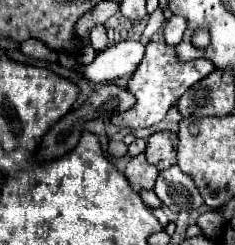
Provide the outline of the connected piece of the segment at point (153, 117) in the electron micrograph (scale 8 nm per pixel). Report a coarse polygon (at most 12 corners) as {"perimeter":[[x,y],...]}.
{"perimeter":[[165,42],[145,46],[127,82],[137,98],[111,124],[161,122],[181,94],[215,66],[177,60]]}

